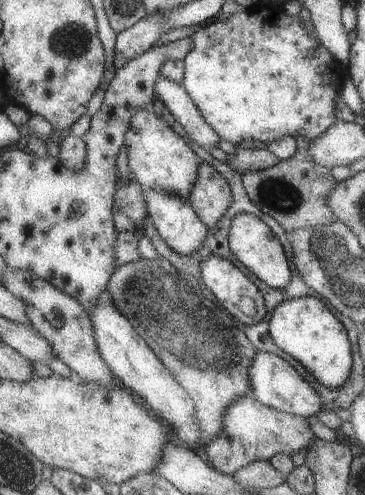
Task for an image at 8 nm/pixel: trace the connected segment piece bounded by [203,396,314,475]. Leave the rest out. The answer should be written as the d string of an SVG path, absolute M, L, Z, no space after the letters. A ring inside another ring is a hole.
M241 396L231 402L221 416L221 424L223 428L219 436L208 441L203 453L209 465L226 475L232 475L238 468L252 462L267 461L274 454L283 453L289 456L291 452L305 450L314 438L307 419L269 408L249 396Z

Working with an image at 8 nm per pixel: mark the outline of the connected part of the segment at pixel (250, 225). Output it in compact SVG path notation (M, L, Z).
M241 213L231 218L231 226L228 230L229 250L237 260L252 272L265 286L283 292L289 286L289 262L285 258L283 248L275 236L275 233L261 222L257 216Z

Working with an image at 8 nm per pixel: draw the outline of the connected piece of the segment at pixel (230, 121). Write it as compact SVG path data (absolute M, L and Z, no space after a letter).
M255 4L229 18L215 18L204 23L191 37L191 50L182 59L182 86L195 104L201 118L211 126L220 140L233 145L245 140L259 140L263 144L283 136L301 134L307 140L317 138L336 121L335 100L340 97L343 79L339 63L311 36L299 18L287 16L280 5Z

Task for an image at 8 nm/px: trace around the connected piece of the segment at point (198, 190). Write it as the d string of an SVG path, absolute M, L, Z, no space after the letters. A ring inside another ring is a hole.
M199 161L188 203L207 228L213 228L227 212L232 198L227 181L209 164Z

